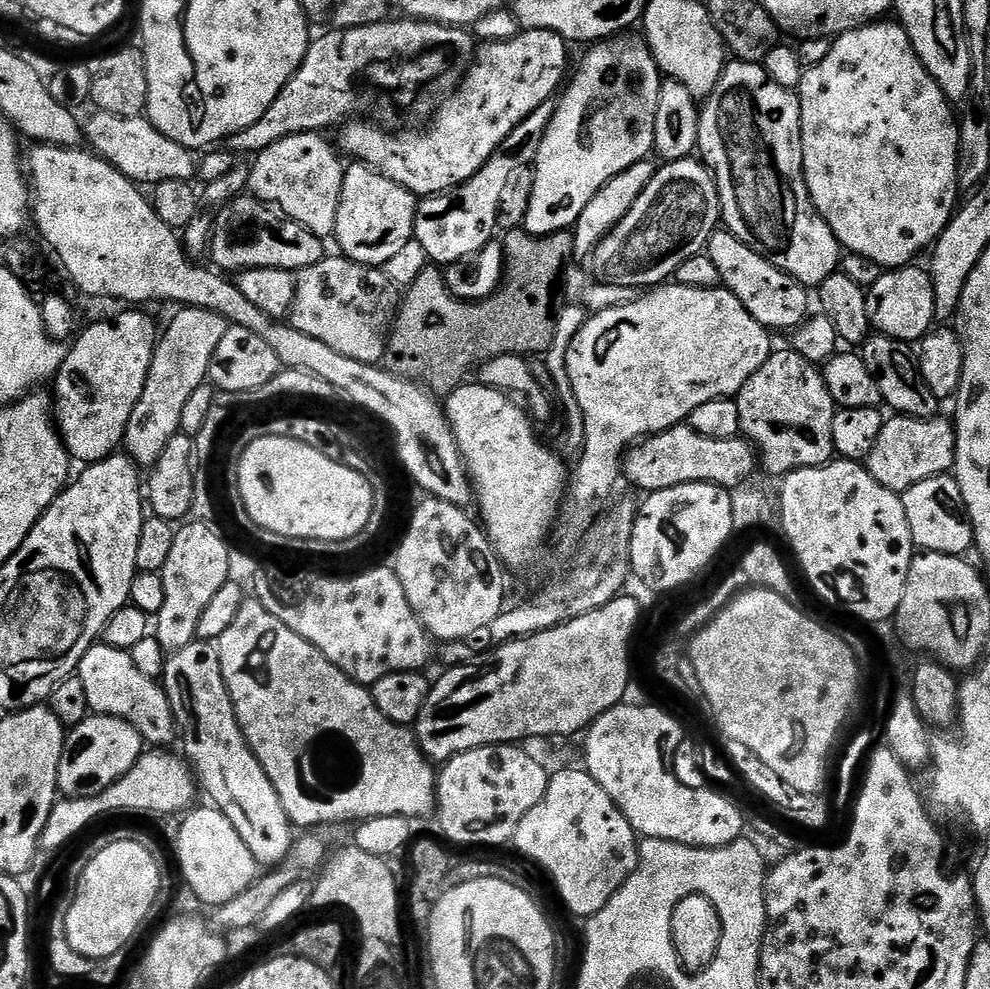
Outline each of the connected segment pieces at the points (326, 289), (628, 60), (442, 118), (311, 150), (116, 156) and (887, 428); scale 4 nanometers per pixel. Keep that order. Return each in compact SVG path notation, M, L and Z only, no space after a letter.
M343 254L325 255L314 266L306 266L295 273L296 297L292 303L290 323L294 330L318 338L354 358L354 362L379 365L388 345L388 333L398 304L398 288L386 278L379 267L355 264Z
M621 34L612 37L610 40L601 40L591 45L591 47L585 51L588 53L585 54L584 61L580 64L580 69L578 69L573 76L571 73L570 79L563 89L563 92L565 91L564 97L561 98L560 96L559 99L556 100L556 113L536 151L536 162L534 165L534 171L536 171L536 173L532 176L532 193L528 196L528 209L525 210L524 221L522 221L524 231L529 232L530 235L545 236L551 232L563 232L571 229L573 225L575 225L576 219L582 214L582 210L586 210L586 202L590 202L590 198L594 194L598 194L598 190L603 184L610 182L610 178L622 174L622 170L634 166L634 162L647 160L653 155L654 114L658 110L658 90L660 89L662 73L656 64L655 58L652 56L652 51L648 48L647 39L645 39L643 35L632 35L636 34Z
M520 30L517 33L517 36L509 38L508 44L488 44L475 53L474 63L466 72L468 81L447 97L449 100L437 110L436 121L429 128L421 132L385 131L379 123L356 118L339 129L339 151L345 157L352 156L348 158L353 161L380 169L386 178L398 182L398 186L410 190L417 198L436 196L447 188L466 182L478 174L491 156L497 155L500 144L508 137L510 130L514 130L514 126L518 126L518 122L522 122L530 110L538 110L542 102L553 99L556 87L558 90L565 83L564 67L568 64L569 48L566 41L550 30Z
M320 132L294 134L255 153L253 160L256 161L251 161L248 173L248 188L256 199L263 200L314 235L328 238L336 231L346 164L341 153L322 137Z
M99 110L93 113L82 124L87 147L133 184L155 186L171 180L191 181L197 175L198 160L193 149L166 138L166 134L155 128L151 120L144 116L119 116Z
M896 414L885 419L878 440L868 454L868 473L886 486L886 490L901 494L926 478L945 475L956 462L956 429L951 419L943 420L942 416L919 420L916 416Z

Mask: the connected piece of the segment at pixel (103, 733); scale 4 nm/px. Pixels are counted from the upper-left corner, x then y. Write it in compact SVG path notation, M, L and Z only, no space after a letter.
M89 714L81 724L75 725L64 737L64 749L56 779L57 789L68 798L97 796L99 792L106 790L114 782L118 782L118 778L127 774L130 766L134 766L134 762L138 762L140 753L145 751L145 748L143 738L138 734L138 730L134 730L134 726L130 726L130 722L119 720L113 716Z

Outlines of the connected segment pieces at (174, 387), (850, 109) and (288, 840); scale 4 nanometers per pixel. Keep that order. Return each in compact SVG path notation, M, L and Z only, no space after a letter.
M184 306L177 312L180 313L169 322L168 329L159 333L142 398L138 398L138 406L134 406L134 414L130 414L130 422L126 426L123 447L140 466L151 466L166 448L166 442L180 432L186 398L190 398L190 394L208 380L210 358L214 358L214 350L218 342L222 342L222 334L226 334L230 327L227 320L210 310Z
M873 22L862 24L859 28L851 28L848 32L841 32L832 40L832 49L818 66L806 68L800 80L798 95L802 118L802 154L804 155L804 177L808 183L808 193L812 199L812 207L820 213L820 217L830 226L836 236L841 249L858 254L862 258L870 258L881 269L891 270L902 268L913 263L912 260L920 251L931 249L942 234L944 227L952 220L952 213L958 207L956 192L961 191L958 182L958 123L957 113L953 105L942 94L938 82L930 78L926 66L916 57L914 46L906 34L906 30L899 22Z
M194 639L190 642L190 646L182 646L182 650L171 653L164 662L162 687L176 719L179 739L181 741L184 739L183 755L194 773L199 791L201 788L212 799L209 800L211 807L218 809L226 818L230 818L230 826L238 830L238 838L246 842L246 847L250 850L250 854L254 854L257 865L279 864L289 855L294 843L294 835L292 836L294 825L288 821L286 810L282 810L282 802L278 798L278 790L274 790L266 770L262 770L262 762L258 762L251 746L246 742L244 732L240 729L228 687L222 678L219 647L211 640Z

